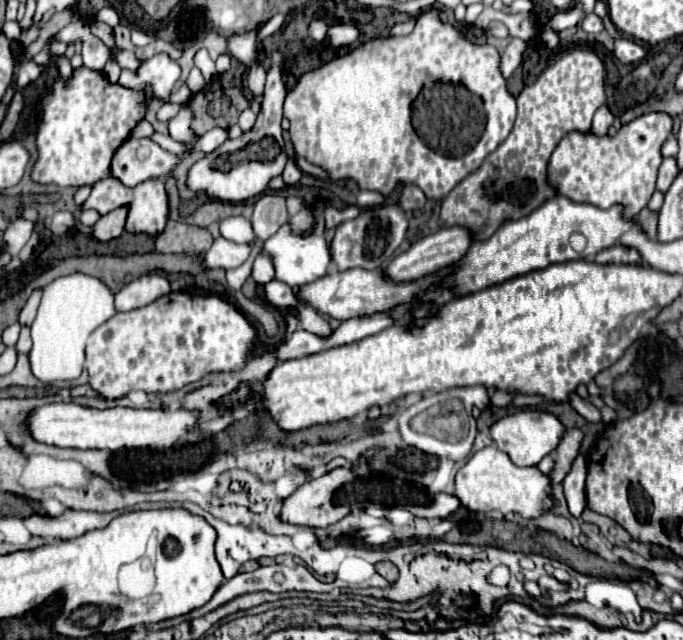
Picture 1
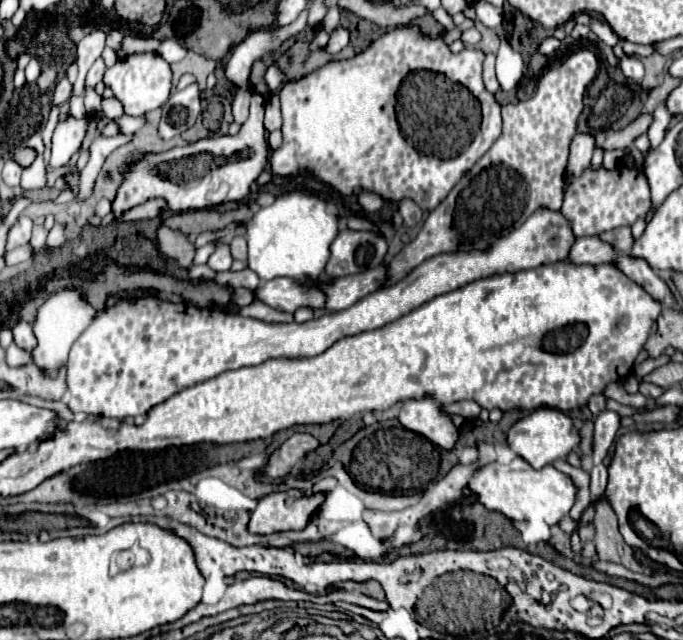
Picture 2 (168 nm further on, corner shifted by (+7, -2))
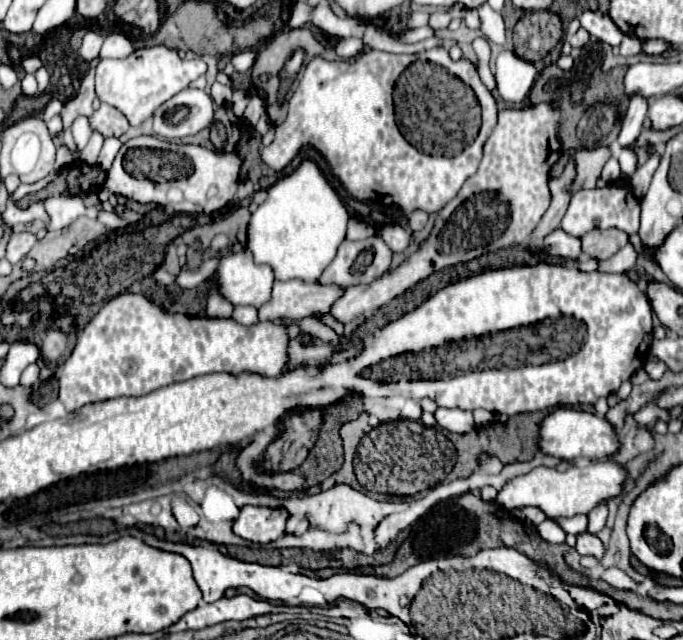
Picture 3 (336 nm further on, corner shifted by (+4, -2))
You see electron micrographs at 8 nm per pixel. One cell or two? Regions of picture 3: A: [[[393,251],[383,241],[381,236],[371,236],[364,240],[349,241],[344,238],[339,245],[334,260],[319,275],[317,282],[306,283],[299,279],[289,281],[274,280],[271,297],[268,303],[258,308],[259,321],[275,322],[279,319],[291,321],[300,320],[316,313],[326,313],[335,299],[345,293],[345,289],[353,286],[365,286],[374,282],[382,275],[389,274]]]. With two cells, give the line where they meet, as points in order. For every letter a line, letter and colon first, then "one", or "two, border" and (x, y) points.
A: two, border (316, 282), (323, 285), (334, 285), (344, 290)

